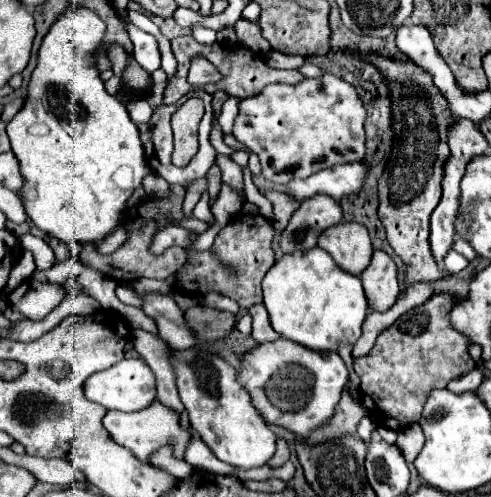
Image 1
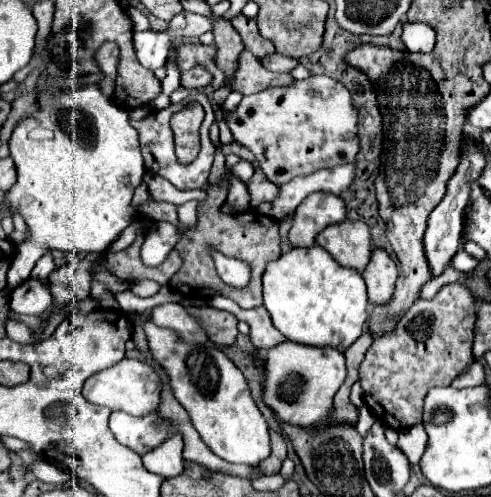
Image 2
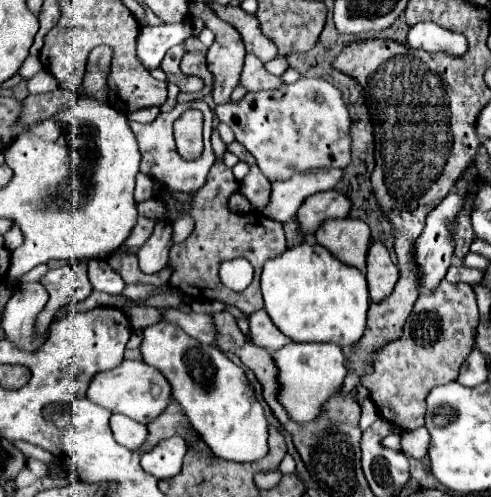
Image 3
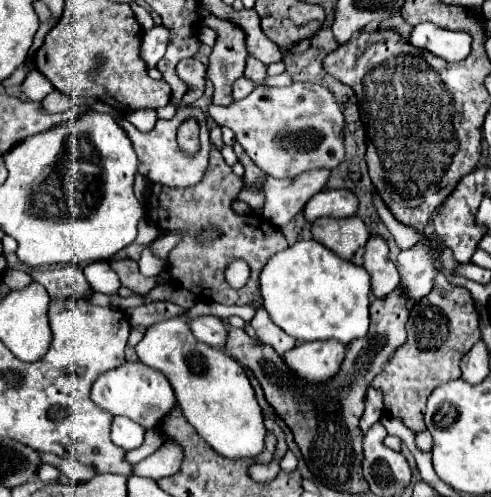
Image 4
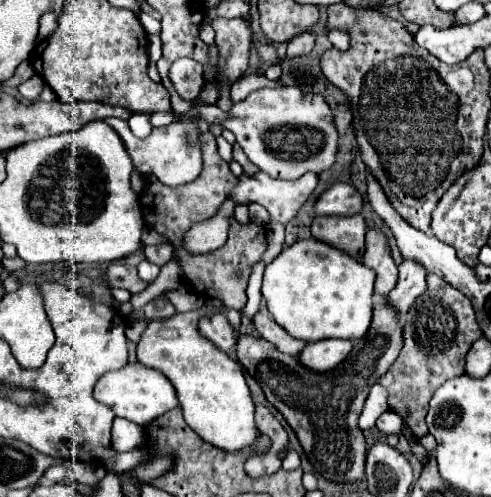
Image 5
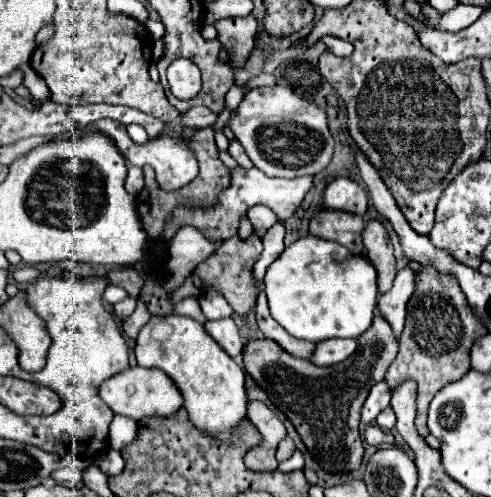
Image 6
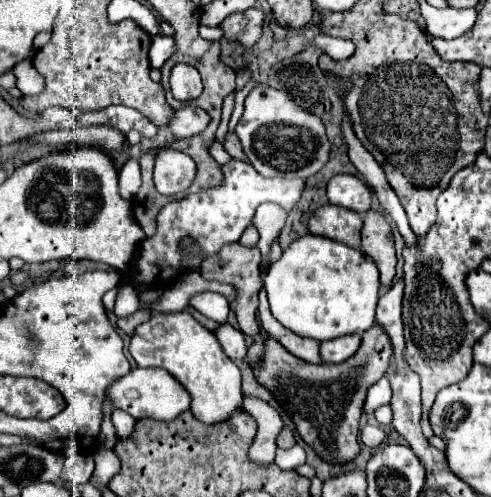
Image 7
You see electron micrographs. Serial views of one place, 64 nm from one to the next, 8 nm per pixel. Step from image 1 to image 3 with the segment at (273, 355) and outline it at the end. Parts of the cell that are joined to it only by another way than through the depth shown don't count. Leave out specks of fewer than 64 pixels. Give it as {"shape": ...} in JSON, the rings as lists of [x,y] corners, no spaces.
{"shape":[[[290,342],[288,346],[274,352],[274,362],[278,368],[278,402],[284,406],[288,416],[294,422],[308,422],[318,418],[318,412],[330,396],[334,396],[346,376],[346,358],[340,346],[336,344],[298,344]]]}

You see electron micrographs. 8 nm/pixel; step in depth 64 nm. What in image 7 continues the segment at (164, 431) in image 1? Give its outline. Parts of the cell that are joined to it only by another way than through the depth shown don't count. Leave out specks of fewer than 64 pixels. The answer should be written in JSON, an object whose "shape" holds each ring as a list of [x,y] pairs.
{"shape":[[[114,410],[114,412],[112,412],[112,424],[114,424],[114,428],[116,428],[116,438],[118,438],[118,440],[124,440],[124,438],[130,438],[130,436],[132,436],[136,420],[134,420],[132,416],[128,416],[126,412]]]}

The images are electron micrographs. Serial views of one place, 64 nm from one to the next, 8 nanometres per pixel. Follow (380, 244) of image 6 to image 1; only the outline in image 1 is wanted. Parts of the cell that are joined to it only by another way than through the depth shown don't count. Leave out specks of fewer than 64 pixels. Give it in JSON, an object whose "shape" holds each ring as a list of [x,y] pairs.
{"shape":[[[376,250],[372,256],[372,262],[368,268],[360,274],[368,306],[374,312],[386,312],[400,292],[400,284],[396,278],[396,264],[394,260],[382,252]]]}

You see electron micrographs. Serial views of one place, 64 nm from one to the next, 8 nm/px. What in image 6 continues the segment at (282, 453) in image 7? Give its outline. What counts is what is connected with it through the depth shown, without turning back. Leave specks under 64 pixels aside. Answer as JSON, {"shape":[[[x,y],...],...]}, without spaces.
{"shape":[[[294,452],[286,462],[280,462],[278,470],[284,470],[284,472],[290,472],[290,470],[302,470],[304,468],[304,458],[302,458],[302,452]]]}

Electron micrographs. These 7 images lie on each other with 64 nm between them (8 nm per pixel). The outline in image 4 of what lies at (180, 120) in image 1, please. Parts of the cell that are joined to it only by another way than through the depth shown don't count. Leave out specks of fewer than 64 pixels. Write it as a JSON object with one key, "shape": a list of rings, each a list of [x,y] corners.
{"shape":[[[186,118],[180,126],[178,126],[178,146],[184,154],[195,154],[200,150],[200,126],[196,122],[196,118]]]}

